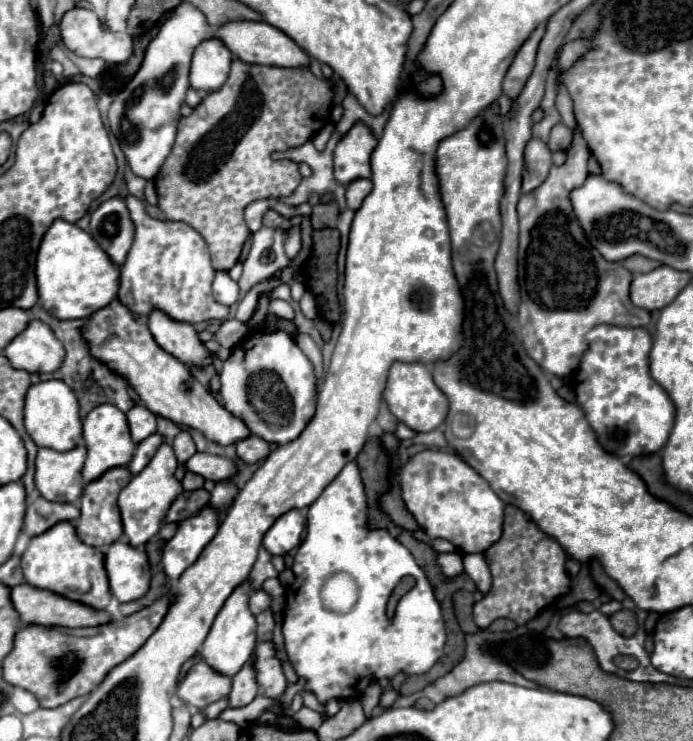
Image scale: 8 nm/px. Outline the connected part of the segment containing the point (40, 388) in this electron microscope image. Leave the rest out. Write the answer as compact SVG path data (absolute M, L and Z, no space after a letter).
M46 380L30 386L24 404L24 424L26 424L26 432L36 442L38 448L44 446L64 452L64 450L72 450L82 438L82 418L78 414L76 396L60 380Z

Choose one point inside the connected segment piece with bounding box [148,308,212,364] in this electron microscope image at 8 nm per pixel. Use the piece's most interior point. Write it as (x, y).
(178, 338)

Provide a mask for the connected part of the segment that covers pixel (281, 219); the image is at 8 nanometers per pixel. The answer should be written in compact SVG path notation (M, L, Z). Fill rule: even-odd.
M266 210L266 214L264 214L264 226L268 226L268 228L282 228L282 230L288 230L292 224L290 224L290 220L286 218L286 216L282 216L282 214L278 214L276 210Z

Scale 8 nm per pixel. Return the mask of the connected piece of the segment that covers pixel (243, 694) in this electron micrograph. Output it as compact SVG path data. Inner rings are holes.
M250 664L244 666L244 670L240 670L240 674L236 674L236 678L232 678L232 690L228 694L230 706L238 708L238 706L246 706L250 704L258 694L258 686L256 686L256 676Z

